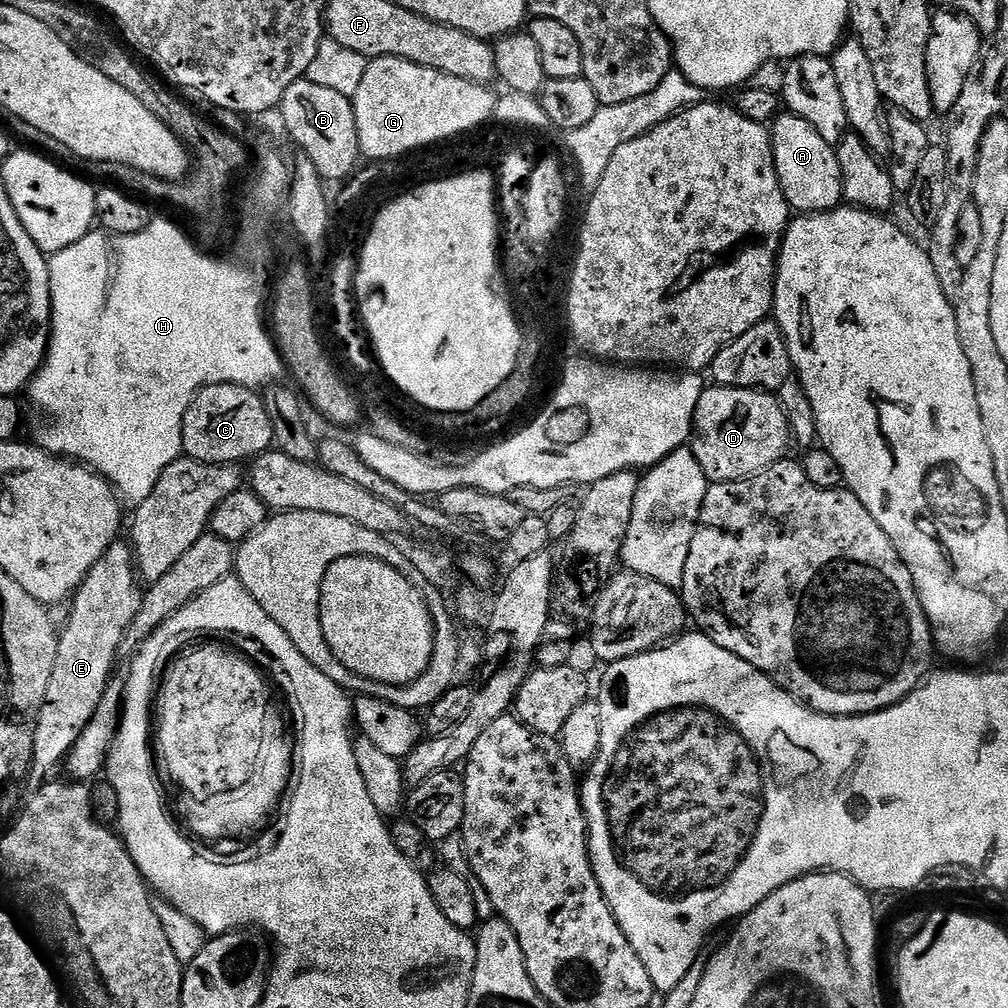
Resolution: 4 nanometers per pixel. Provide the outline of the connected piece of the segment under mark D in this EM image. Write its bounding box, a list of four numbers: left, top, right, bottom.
[690,387,793,484]

